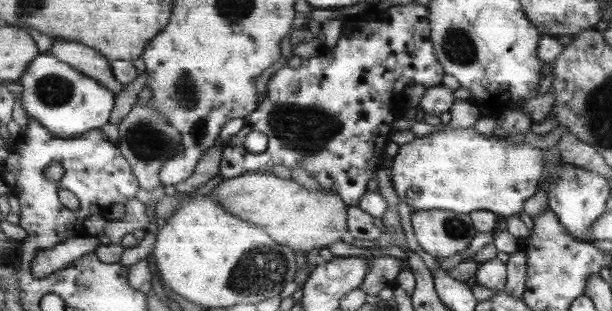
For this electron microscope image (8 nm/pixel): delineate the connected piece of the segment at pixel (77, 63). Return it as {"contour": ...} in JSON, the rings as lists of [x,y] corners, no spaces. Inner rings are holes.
{"contour":[[[52,37],[52,39],[53,43],[48,52],[53,56],[69,63],[73,69],[88,74],[88,77],[95,78],[116,95],[124,91],[126,85],[118,82],[112,71],[111,61],[105,54],[100,53],[100,50],[66,41],[63,37]]]}

